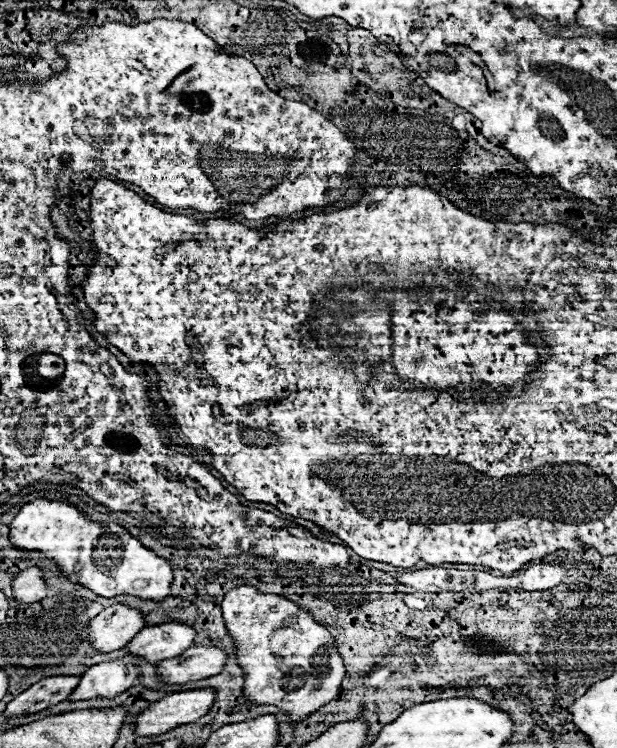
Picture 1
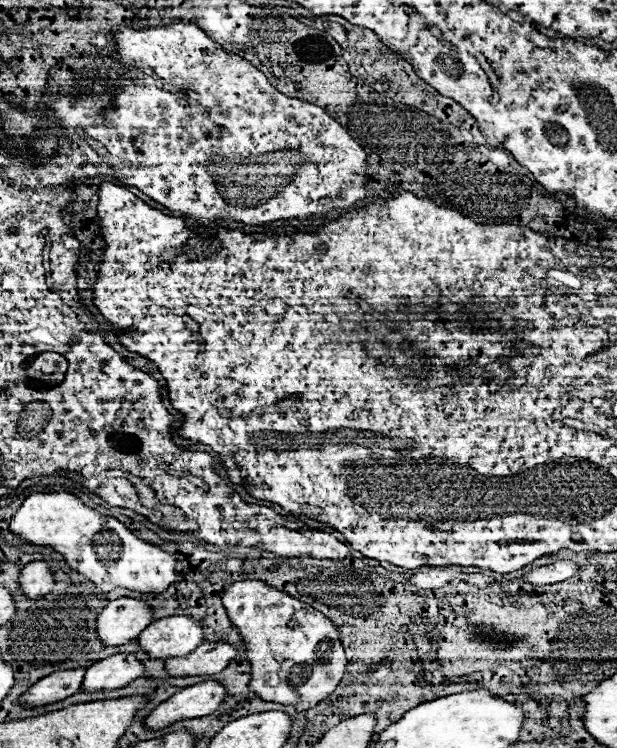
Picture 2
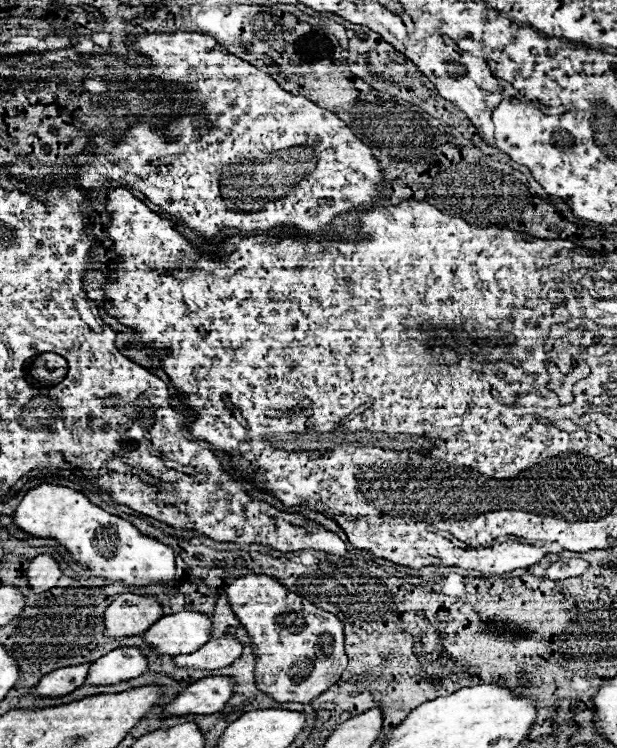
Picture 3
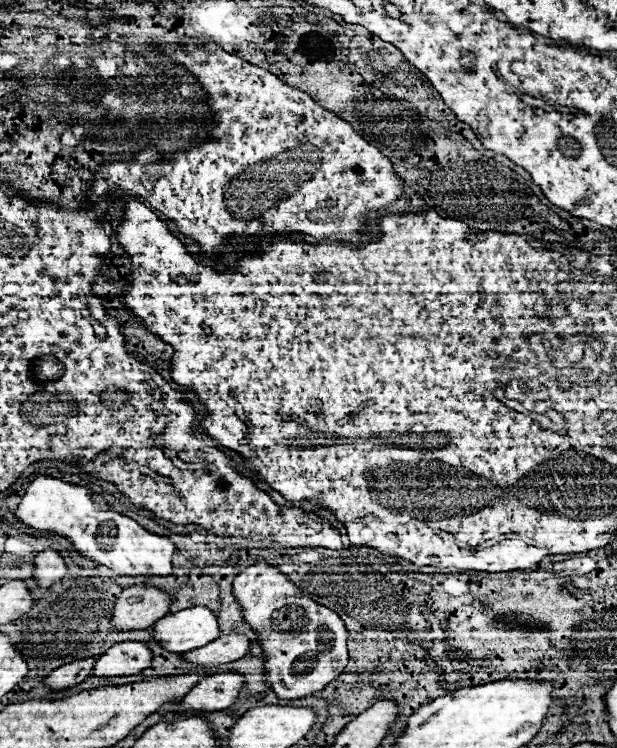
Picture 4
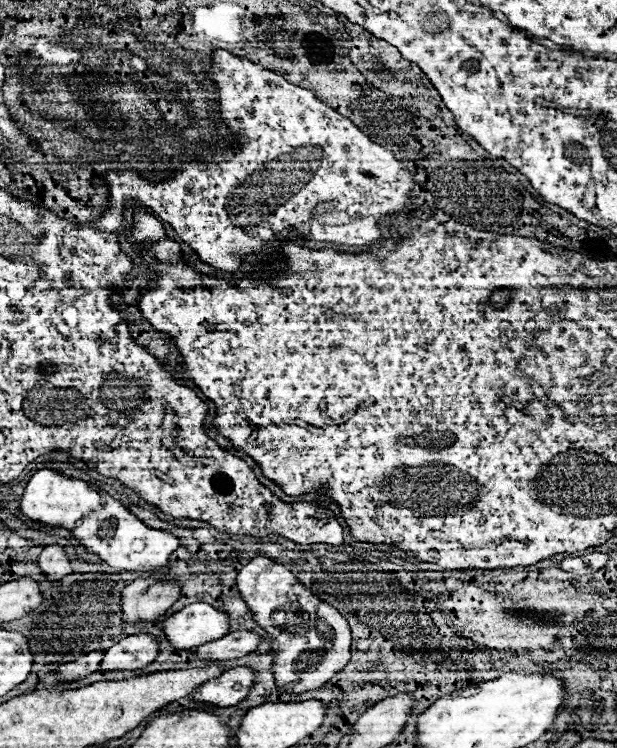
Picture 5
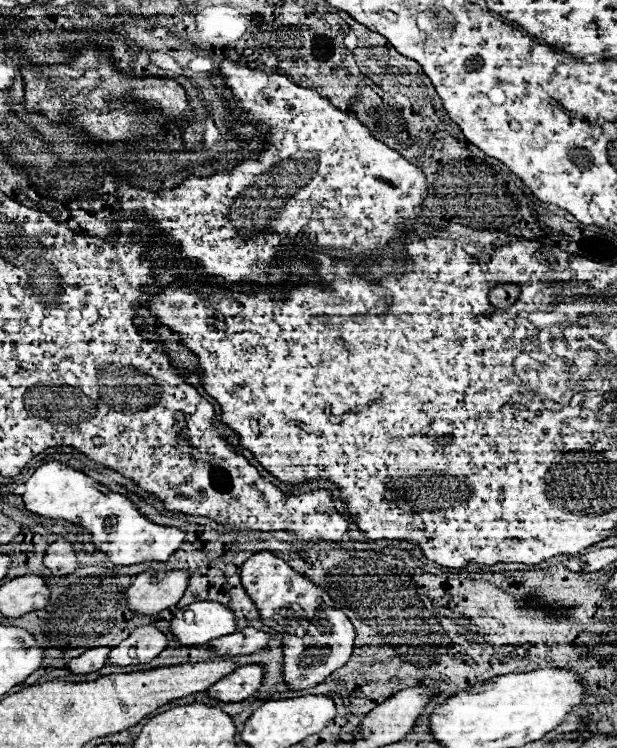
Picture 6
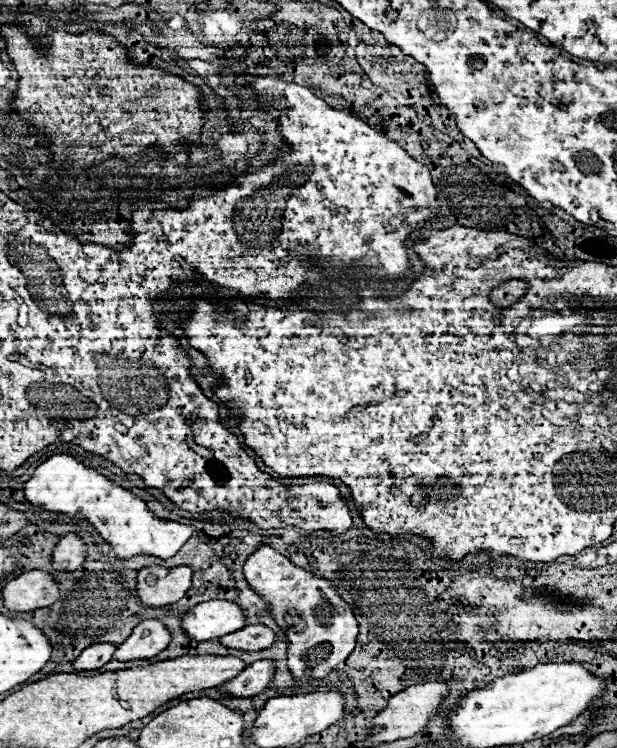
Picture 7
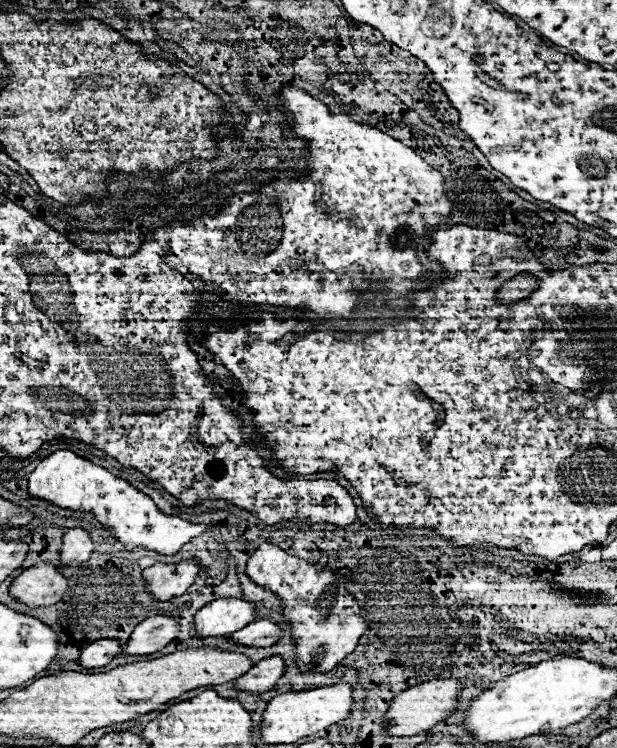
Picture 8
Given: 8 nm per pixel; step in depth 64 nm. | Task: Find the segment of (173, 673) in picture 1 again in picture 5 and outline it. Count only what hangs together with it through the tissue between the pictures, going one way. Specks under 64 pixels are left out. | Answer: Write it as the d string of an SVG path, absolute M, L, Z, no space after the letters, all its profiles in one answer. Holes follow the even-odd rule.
M238 630L228 636L222 636L218 640L212 640L208 644L202 644L196 648L196 656L200 660L230 660L246 656L248 652L254 652L258 644L262 642L262 636L250 632L250 630Z

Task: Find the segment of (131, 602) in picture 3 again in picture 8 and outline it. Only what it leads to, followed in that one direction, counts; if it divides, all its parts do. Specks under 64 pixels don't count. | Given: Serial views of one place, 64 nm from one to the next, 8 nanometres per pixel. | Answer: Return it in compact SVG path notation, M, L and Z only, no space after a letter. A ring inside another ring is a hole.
M182 560L178 564L158 562L142 572L148 590L156 600L170 600L184 594L196 580L200 564L196 560Z

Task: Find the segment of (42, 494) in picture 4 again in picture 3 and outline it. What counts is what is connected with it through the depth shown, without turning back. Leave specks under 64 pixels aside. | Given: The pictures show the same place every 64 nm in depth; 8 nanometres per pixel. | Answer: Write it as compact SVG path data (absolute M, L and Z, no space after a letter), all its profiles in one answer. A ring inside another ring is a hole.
M50 482L38 484L22 498L14 512L14 524L36 538L58 540L76 562L88 566L90 576L104 576L112 582L122 580L128 586L174 580L174 550L170 546L144 536L132 522L108 514L78 490Z

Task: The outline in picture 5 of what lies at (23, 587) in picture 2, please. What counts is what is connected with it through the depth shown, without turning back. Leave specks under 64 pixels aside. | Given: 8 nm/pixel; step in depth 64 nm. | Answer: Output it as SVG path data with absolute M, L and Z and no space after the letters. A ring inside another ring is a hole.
M46 546L38 556L40 572L46 574L46 580L62 580L66 574L72 574L72 564L62 546Z

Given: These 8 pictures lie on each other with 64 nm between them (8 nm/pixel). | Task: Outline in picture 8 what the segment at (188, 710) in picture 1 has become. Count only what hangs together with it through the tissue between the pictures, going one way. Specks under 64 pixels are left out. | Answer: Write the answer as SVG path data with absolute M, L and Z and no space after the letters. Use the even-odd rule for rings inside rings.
M270 656L252 666L246 674L236 680L236 688L246 692L268 692L284 676L284 660L280 656Z

